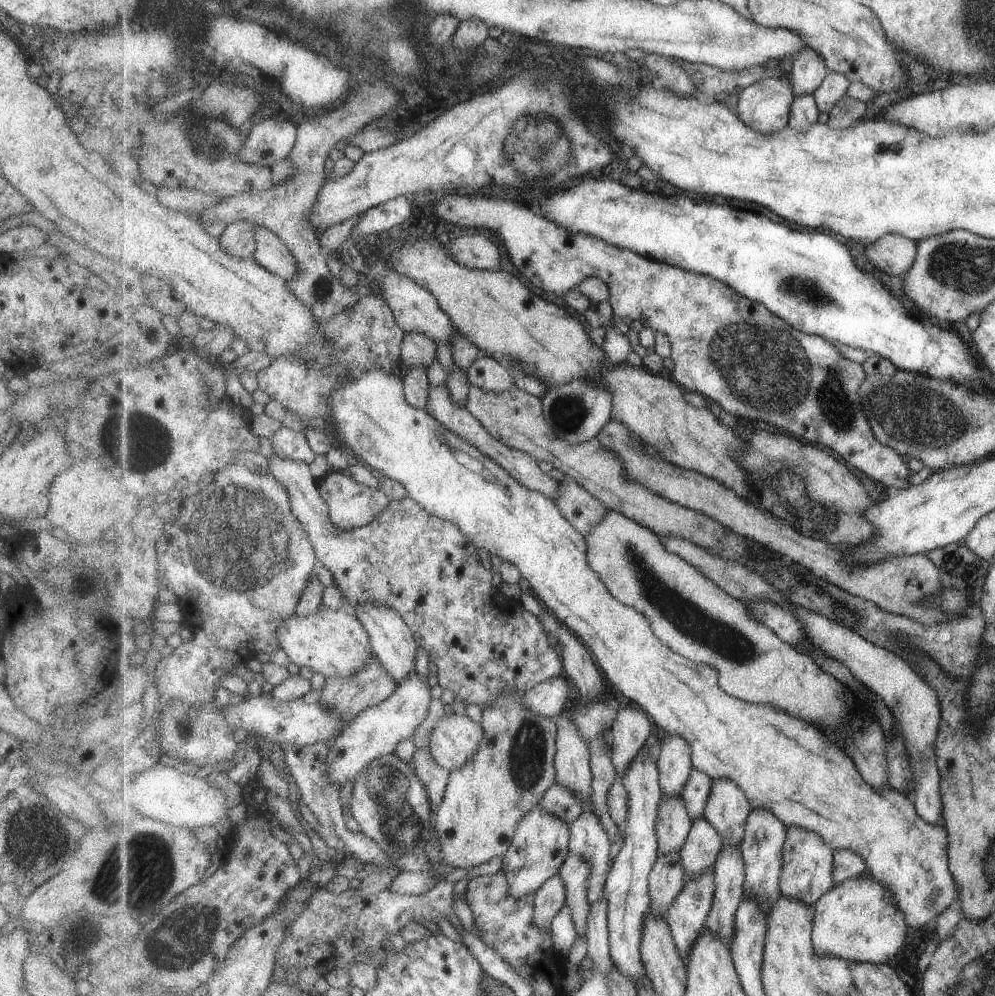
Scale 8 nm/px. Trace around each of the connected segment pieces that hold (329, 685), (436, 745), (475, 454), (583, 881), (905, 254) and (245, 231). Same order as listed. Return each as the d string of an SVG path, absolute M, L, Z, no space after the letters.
M373 656L371 662L362 670L359 670L359 673L353 674L353 676L326 678L325 688L321 691L321 704L325 708L341 714L341 718L345 722L345 726L343 726L343 730L345 730L367 708L373 708L373 706L377 706L391 697L395 693L395 690L398 690L398 684L387 674L383 664Z
M453 712L437 720L429 737L429 747L443 768L455 772L479 754L483 738L485 730L481 722L473 722L467 714L461 716Z
M375 368L375 370L369 370L355 378L355 380L349 380L345 386L341 386L339 390L331 390L331 394L327 396L327 402L331 406L331 416L335 421L335 429L337 434L341 437L343 443L345 443L349 449L350 454L354 457L359 457L362 461L366 462L371 468L383 472L383 474L391 479L399 482L407 492L407 496L414 499L420 507L427 510L430 514L439 516L440 518L455 522L471 540L479 547L483 548L488 553L501 557L503 561L511 562L515 564L522 573L522 576L530 583L531 592L541 600L541 602L549 608L563 624L569 626L569 629L576 634L576 636L583 641L585 645L591 649L595 657L597 657L597 663L601 666L601 669L607 674L607 679L616 689L616 691L622 693L629 701L633 701L638 705L641 705L642 709L647 711L648 715L653 719L653 722L657 729L664 730L668 734L675 734L683 736L691 746L692 749L692 762L694 769L701 770L711 776L712 780L729 778L734 781L738 786L746 793L747 799L751 804L753 810L759 807L771 810L788 828L791 826L802 827L809 831L819 834L824 842L827 842L835 852L844 849L853 850L856 854L859 854L865 861L868 867L868 874L874 878L875 881L881 882L885 887L888 887L893 895L897 898L899 909L906 915L907 923L911 928L924 928L923 924L933 918L939 917L943 910L949 907L949 904L953 903L953 900L957 899L957 884L953 884L951 880L950 872L947 872L947 854L945 854L945 848L947 848L947 840L945 840L945 830L941 825L930 825L927 823L921 815L918 814L917 808L913 802L912 797L905 793L897 791L890 785L885 785L880 791L877 791L870 783L867 783L865 778L859 772L855 762L847 755L843 748L839 748L837 743L833 743L831 740L825 738L823 730L820 730L819 726L815 726L811 722L804 722L802 719L791 717L789 714L783 713L778 710L777 707L772 705L761 705L758 703L749 703L742 699L730 696L720 686L720 673L711 666L705 664L698 664L690 659L684 658L677 651L673 651L666 643L663 643L658 635L655 634L654 628L650 619L645 614L638 612L634 607L626 606L622 604L611 592L607 589L603 580L599 577L599 574L593 570L588 562L588 547L586 538L583 534L580 534L578 529L573 527L573 524L567 520L563 515L561 508L555 504L552 498L548 498L541 492L529 490L527 486L523 486L515 478L507 472L505 468L499 466L493 458L483 454L479 447L473 446L473 444L467 442L465 438L455 434L449 428L446 428L441 422L438 422L435 416L427 414L426 409L415 408L409 402L406 402L406 391L404 390L404 373L387 372L383 368Z
M571 851L558 874L566 885L566 905L571 908L578 935L586 937L589 912L592 908L588 900L588 881L592 874L592 864Z
M887 234L866 246L867 259L891 276L904 277L914 266L918 242L899 234Z
M234 221L228 225L219 242L228 254L237 256L237 258L251 258L257 249L255 230L257 230L257 224L253 222Z

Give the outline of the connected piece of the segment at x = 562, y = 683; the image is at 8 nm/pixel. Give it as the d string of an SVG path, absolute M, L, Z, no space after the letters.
M567 676L551 678L533 686L531 690L523 694L523 706L531 708L535 714L557 718L567 704Z

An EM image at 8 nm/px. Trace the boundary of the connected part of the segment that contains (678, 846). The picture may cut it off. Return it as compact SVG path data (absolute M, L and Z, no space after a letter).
M665 796L660 806L658 821L658 855L681 851L691 833L693 822L682 796Z

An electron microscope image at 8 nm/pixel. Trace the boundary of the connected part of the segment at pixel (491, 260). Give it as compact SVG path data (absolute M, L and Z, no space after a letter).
M481 234L469 236L459 236L453 240L446 241L445 246L453 252L453 258L469 268L491 268L499 270L501 266L501 254L499 246L490 240L481 236Z

